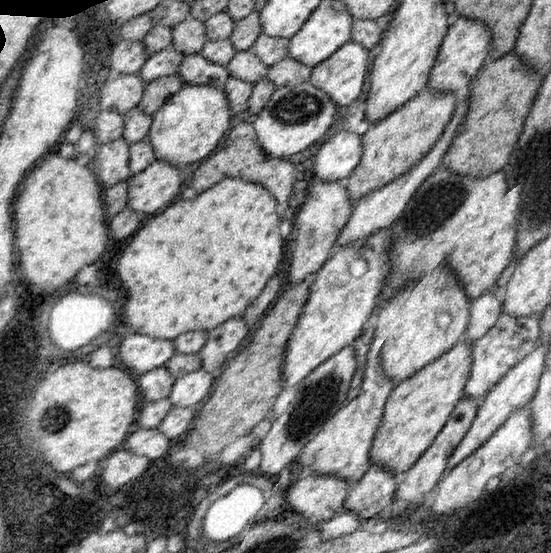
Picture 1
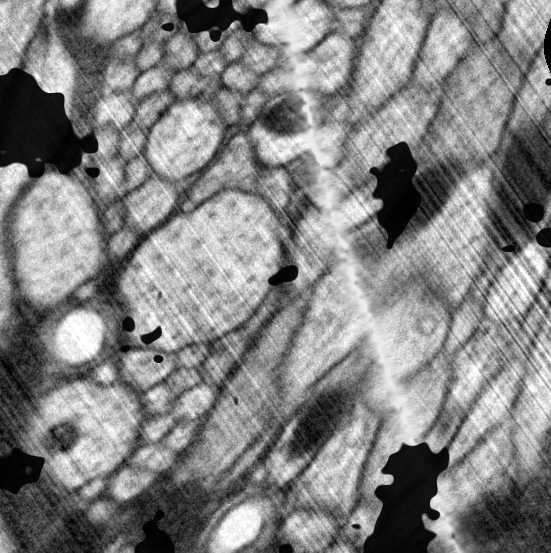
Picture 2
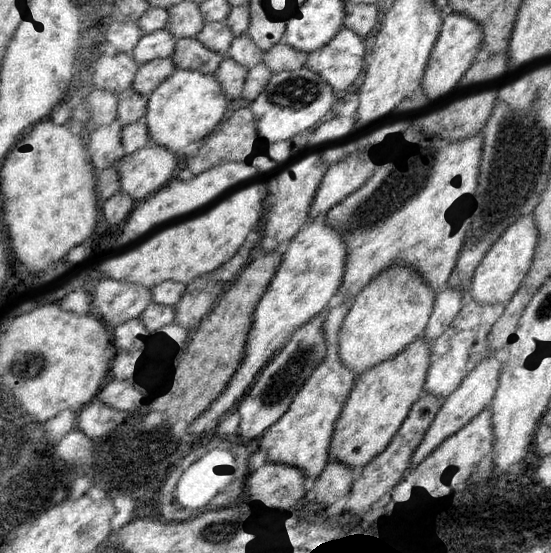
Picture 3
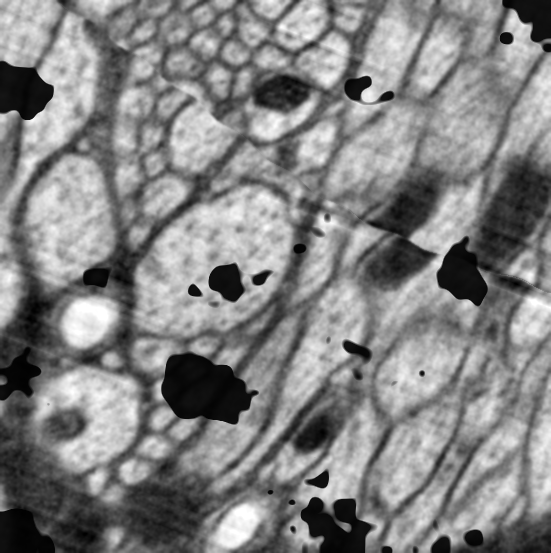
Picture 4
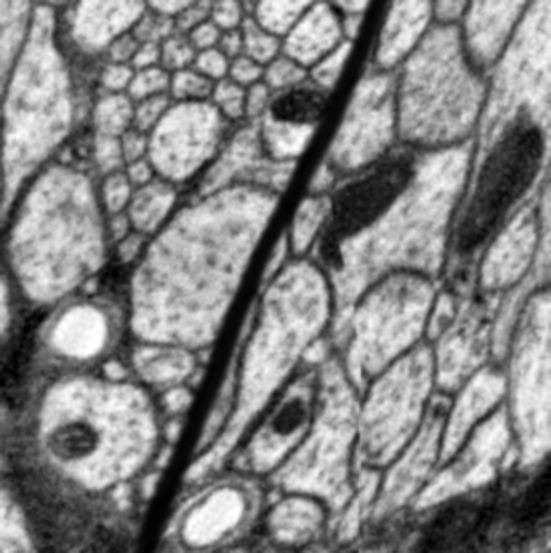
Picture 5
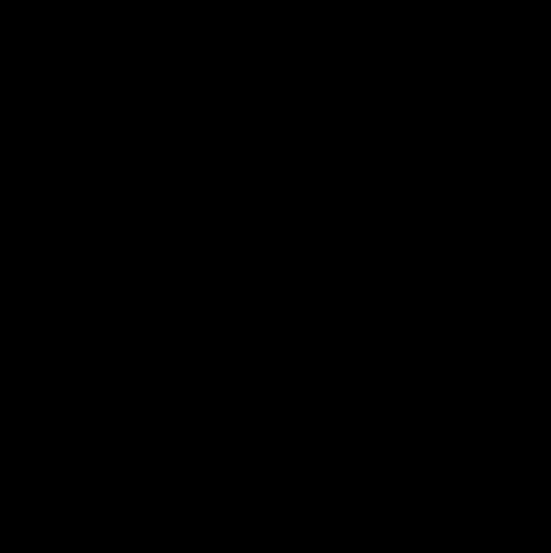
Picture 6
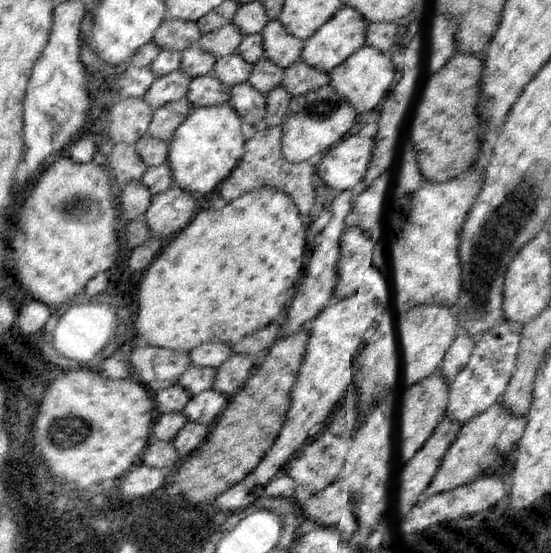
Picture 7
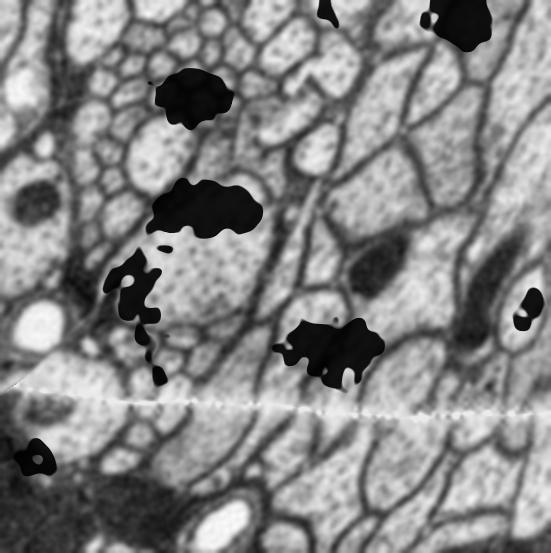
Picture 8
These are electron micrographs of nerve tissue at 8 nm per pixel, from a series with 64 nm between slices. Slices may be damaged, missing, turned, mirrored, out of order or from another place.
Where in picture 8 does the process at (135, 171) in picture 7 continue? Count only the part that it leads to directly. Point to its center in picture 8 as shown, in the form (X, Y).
(85, 170)

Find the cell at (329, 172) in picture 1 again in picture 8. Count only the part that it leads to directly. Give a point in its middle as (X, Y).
(315, 155)

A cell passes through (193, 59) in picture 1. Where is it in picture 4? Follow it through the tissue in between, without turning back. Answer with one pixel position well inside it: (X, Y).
(180, 63)

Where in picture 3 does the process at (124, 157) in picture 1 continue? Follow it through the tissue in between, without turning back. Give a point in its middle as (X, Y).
(106, 150)

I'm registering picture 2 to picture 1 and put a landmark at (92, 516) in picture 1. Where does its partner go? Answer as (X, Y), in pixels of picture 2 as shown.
(105, 531)

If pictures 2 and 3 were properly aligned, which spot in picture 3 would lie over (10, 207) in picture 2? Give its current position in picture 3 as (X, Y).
(7, 157)

